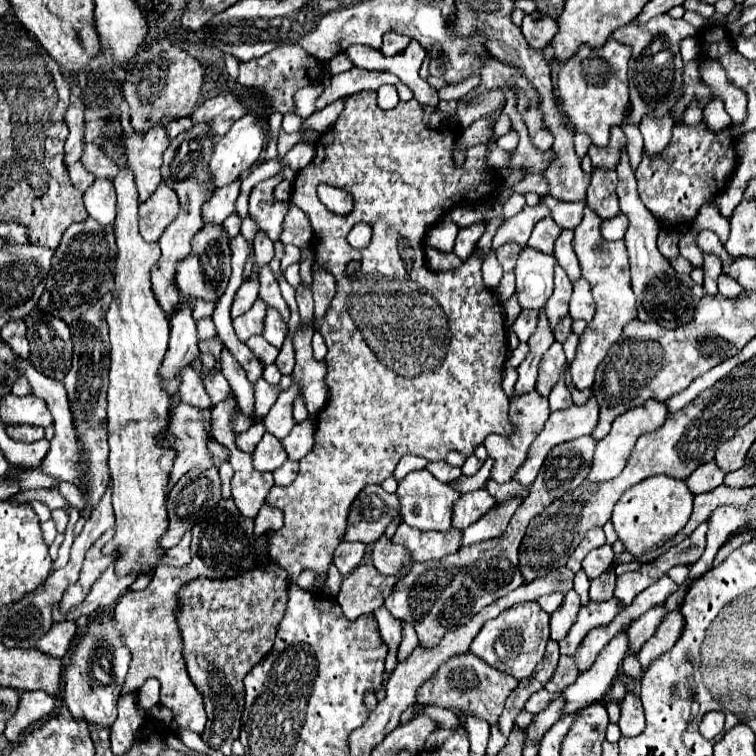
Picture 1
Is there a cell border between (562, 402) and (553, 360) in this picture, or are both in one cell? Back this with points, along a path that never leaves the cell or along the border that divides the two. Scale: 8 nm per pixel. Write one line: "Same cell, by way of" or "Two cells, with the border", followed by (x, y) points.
Two cells, with the border (548, 397), (550, 391), (556, 386), (557, 380), (560, 378), (560, 375), (563, 374)

